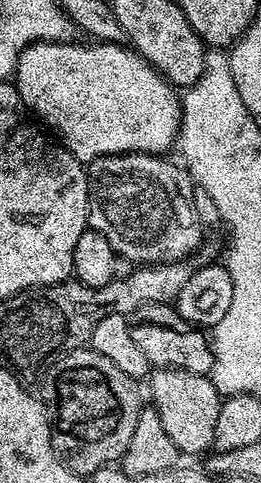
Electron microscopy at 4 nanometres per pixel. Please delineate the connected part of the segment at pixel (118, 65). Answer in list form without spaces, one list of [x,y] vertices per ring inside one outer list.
[[[71,40],[68,42],[36,42],[34,45],[29,46],[20,56],[18,69],[16,71],[16,85],[18,87],[18,95],[22,98],[23,106],[26,107],[27,111],[29,111],[35,119],[43,118],[43,120],[55,130],[53,133],[60,139],[61,145],[65,146],[67,150],[71,150],[84,164],[89,164],[93,162],[95,158],[99,158],[105,154],[128,154],[133,152],[136,154],[161,155],[163,152],[166,152],[162,150],[168,149],[173,142],[175,145],[176,139],[180,134],[180,98],[176,93],[175,87],[171,86],[170,83],[133,48],[127,48],[125,45],[117,42],[95,41],[90,45],[94,46],[81,46],[78,40]]]

